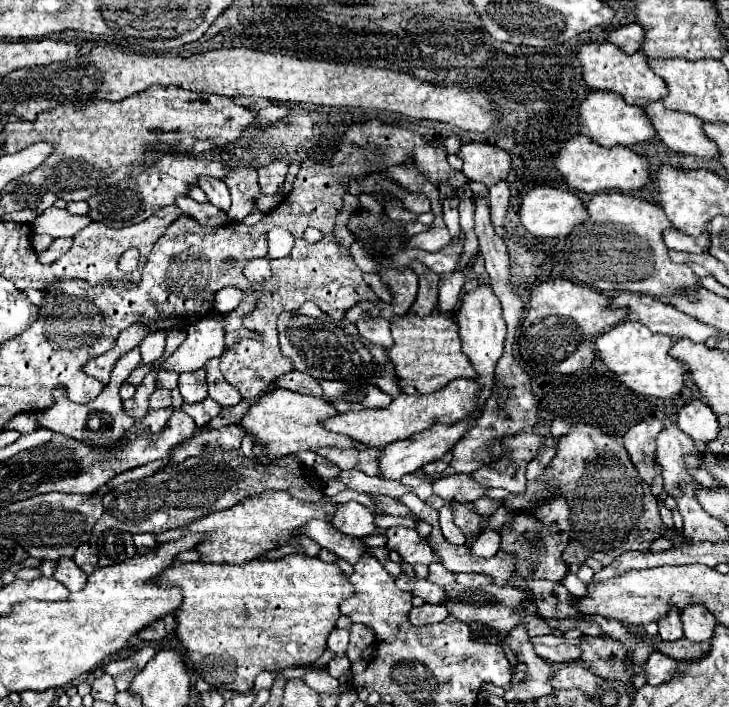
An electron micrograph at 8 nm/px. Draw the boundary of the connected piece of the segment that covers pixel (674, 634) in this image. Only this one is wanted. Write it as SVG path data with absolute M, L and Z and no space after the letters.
M670 611L668 617L660 619L658 621L658 627L660 627L662 641L678 641L678 639L684 637L682 623L680 623L680 615L676 611Z

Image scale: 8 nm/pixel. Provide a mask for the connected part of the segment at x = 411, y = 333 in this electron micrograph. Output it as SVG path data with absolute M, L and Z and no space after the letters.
M432 313L428 317L402 315L394 317L390 323L392 323L394 345L388 349L388 357L396 367L396 373L400 377L400 387L404 393L424 395L424 393L434 393L440 387L460 377L476 379L476 371L470 359L462 353L458 325L452 317L442 313Z

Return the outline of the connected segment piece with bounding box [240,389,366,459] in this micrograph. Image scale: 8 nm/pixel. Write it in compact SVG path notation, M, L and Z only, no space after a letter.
M274 389L268 395L264 395L256 405L250 407L246 417L240 421L240 425L256 435L258 441L266 443L268 449L268 459L278 459L290 453L306 451L306 449L320 449L320 447L338 447L338 449L366 449L364 443L356 443L354 439L348 439L348 435L332 433L322 427L326 419L332 415L338 415L338 411L324 399L312 397L312 395L302 395L294 393L288 389Z

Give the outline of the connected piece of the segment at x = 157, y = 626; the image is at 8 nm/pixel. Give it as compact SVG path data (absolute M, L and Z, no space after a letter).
M156 621L154 625L146 627L144 631L138 633L138 637L140 637L144 643L152 643L152 641L162 641L162 639L166 639L166 625L164 625L164 621Z

